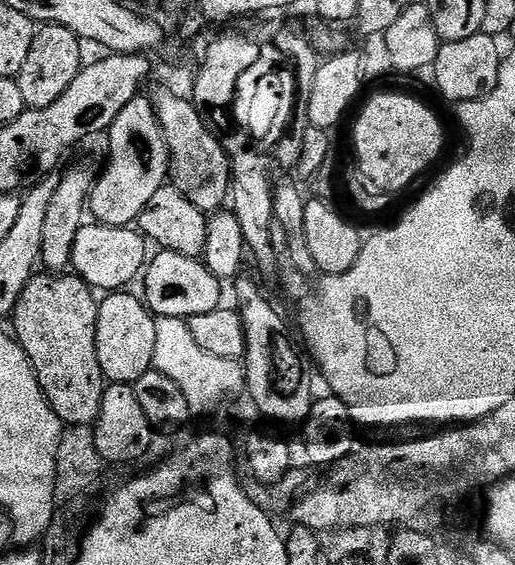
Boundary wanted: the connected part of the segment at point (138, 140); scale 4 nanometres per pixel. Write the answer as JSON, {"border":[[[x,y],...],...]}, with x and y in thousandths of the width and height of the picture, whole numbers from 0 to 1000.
{"border":[[[280,168],[237,189],[229,211],[206,232],[210,294],[188,312],[175,343],[175,377],[188,393],[214,402],[249,402],[270,393],[283,359],[328,319],[326,262],[307,218],[303,188]]]}

